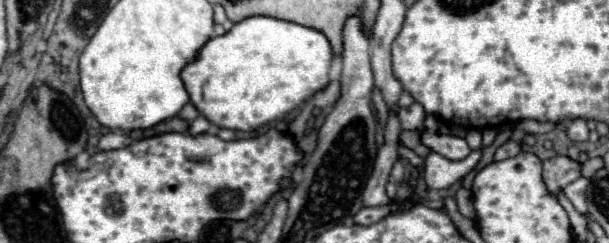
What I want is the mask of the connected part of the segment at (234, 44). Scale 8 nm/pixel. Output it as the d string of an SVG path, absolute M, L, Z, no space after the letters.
M250 16L240 24L234 24L224 36L212 38L202 50L200 56L184 68L184 84L188 88L192 104L218 128L230 130L256 130L276 118L298 108L304 100L312 98L316 92L324 90L330 84L328 72L332 66L332 46L328 38L308 26L270 18L270 16Z

